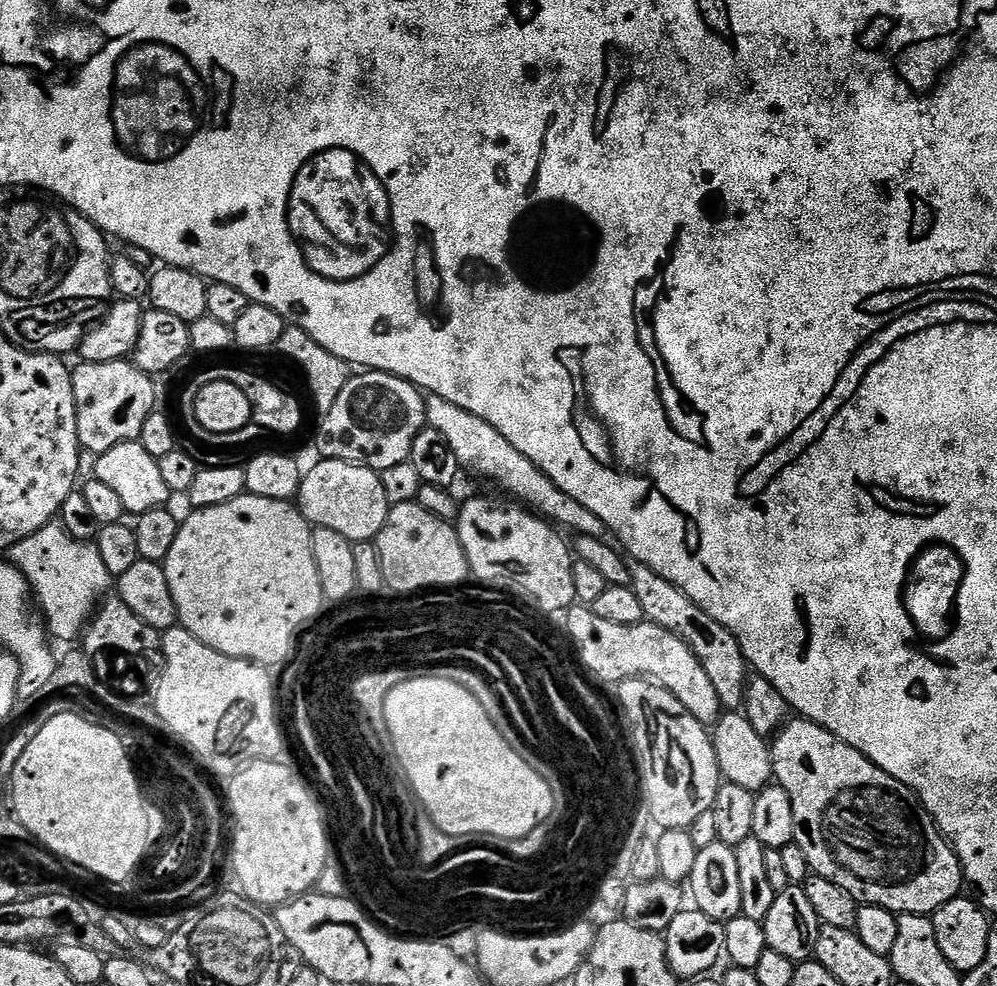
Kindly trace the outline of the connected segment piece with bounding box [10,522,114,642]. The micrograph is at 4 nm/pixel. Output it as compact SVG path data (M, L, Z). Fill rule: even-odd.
M59 522L46 525L38 534L30 534L30 538L14 545L10 549L10 560L32 587L49 637L56 642L63 636L69 636L73 642L79 641L88 621L109 595L108 587L114 584L114 577L106 570L95 543L74 538Z

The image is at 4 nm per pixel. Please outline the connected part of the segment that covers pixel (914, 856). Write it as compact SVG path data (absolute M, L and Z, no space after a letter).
M789 719L788 723L776 733L770 747L772 749L772 774L775 783L784 788L786 794L790 794L790 806L794 806L794 834L796 835L794 842L801 848L809 869L815 875L842 886L842 890L849 892L861 905L873 904L897 914L931 916L939 908L946 906L946 902L955 900L957 896L961 895L963 888L960 887L965 887L966 881L964 869L960 867L960 860L951 844L944 839L943 832L936 825L936 819L924 809L915 792L911 792L902 782L898 782L890 774L886 774L886 770L882 770L874 762L867 760L862 753L854 750L854 746L842 742L834 734L830 734L830 730L818 726L813 720Z

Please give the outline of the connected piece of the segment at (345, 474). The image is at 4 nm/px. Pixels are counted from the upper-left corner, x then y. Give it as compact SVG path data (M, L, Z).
M345 460L317 461L309 472L307 469L303 473L300 482L298 507L304 519L318 528L338 530L338 534L353 542L375 541L386 526L390 507L381 473Z

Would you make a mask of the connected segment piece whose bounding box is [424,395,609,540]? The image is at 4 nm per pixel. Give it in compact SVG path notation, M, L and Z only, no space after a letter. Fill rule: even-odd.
M429 395L424 405L428 411L427 427L440 431L450 441L454 454L458 454L458 462L465 469L473 468L474 471L489 476L494 483L513 492L519 501L561 529L573 528L573 533L593 536L599 540L609 535L607 526L594 518L594 514L590 514L590 510L586 510L582 502L574 502L570 494L558 490L558 486L554 486L554 482L546 478L546 474L542 474L542 470L538 470L538 466L534 466L534 462L530 462L526 454L518 454L518 450L514 450L514 446L510 446L510 442L506 442L506 438L502 438L502 434L498 434L494 426L482 422L482 418L470 414L470 410L462 410L462 406L454 406L454 402L446 402L446 398L441 396Z

